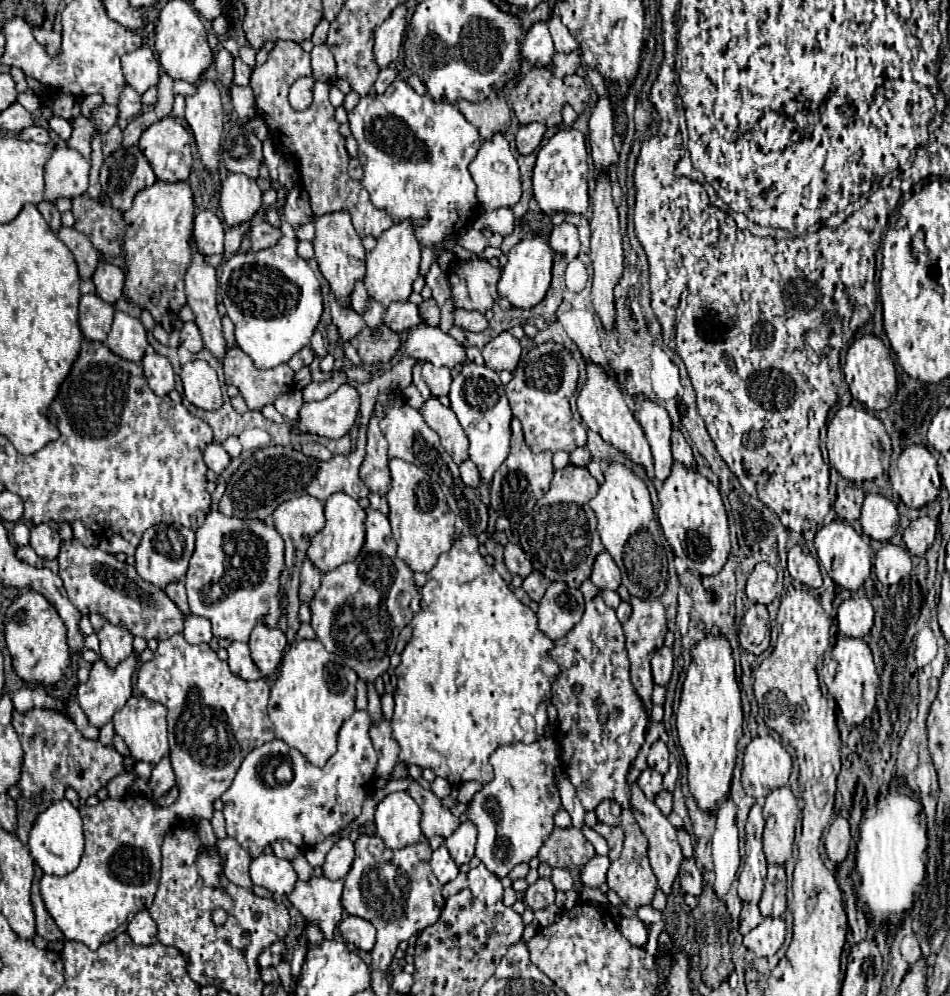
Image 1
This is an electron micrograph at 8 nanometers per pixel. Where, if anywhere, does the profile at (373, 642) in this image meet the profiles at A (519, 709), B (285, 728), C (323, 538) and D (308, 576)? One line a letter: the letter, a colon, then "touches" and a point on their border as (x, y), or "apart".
A: touches (420, 605)
B: touches (339, 657)
C: touches (361, 548)
D: touches (318, 589)

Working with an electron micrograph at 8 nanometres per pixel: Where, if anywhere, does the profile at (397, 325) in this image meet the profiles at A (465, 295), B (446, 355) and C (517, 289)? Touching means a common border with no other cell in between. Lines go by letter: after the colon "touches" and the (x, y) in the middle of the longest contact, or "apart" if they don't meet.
A: apart
B: touches (413, 327)
C: apart

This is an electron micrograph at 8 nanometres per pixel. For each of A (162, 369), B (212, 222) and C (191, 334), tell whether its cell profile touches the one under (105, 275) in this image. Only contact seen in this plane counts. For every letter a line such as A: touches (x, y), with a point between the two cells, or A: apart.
A: apart
B: apart
C: apart

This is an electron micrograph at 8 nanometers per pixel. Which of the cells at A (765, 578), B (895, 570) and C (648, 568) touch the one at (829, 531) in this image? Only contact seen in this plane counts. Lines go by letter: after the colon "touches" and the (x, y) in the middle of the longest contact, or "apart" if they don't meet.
A: apart
B: touches (872, 563)
C: apart

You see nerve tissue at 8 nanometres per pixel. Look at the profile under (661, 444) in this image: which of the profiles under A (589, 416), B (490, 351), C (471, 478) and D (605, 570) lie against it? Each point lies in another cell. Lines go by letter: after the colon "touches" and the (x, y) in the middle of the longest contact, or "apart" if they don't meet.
A: touches (643, 432)
B: apart
C: apart
D: apart

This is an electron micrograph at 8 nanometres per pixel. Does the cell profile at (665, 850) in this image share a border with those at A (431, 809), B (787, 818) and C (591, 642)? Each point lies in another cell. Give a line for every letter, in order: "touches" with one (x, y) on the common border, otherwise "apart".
A: apart
B: apart
C: touches (629, 796)

